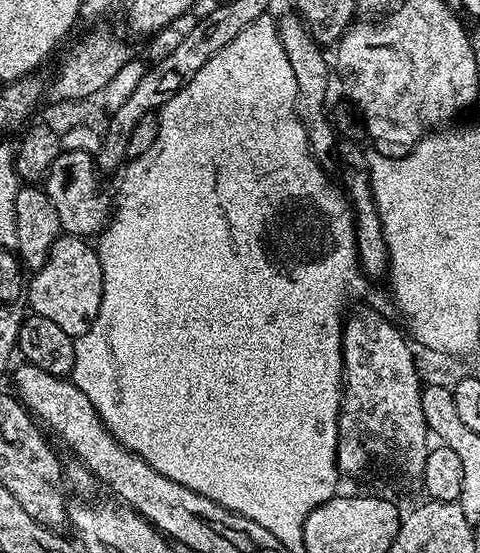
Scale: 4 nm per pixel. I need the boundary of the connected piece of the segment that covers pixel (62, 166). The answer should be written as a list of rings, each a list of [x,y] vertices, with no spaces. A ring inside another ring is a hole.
[[[66,148],[51,163],[43,182],[43,188],[47,199],[55,206],[55,212],[59,214],[59,223],[65,233],[73,233],[76,237],[86,239],[100,234],[109,223],[111,216],[111,197],[101,193],[101,177],[98,162],[94,154],[85,149]]]

